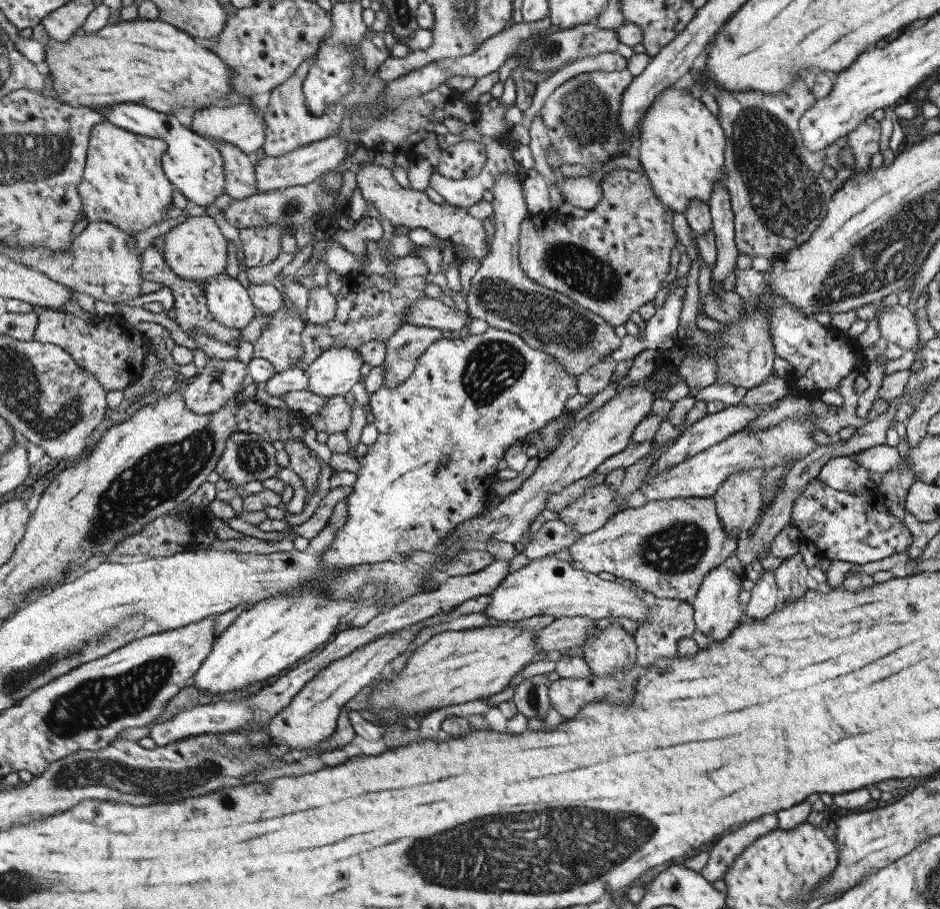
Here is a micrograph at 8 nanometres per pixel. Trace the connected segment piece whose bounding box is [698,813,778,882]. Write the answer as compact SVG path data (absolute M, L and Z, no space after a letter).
M767 813L752 822L742 824L741 828L733 834L719 838L707 849L708 859L698 873L709 882L722 880L722 874L742 848L750 845L750 842L757 837L765 836L771 830L775 830L777 824L776 813Z

